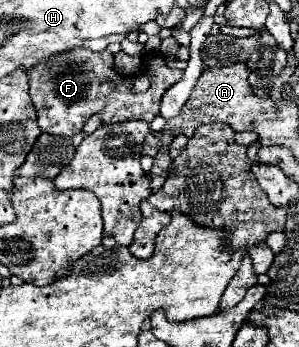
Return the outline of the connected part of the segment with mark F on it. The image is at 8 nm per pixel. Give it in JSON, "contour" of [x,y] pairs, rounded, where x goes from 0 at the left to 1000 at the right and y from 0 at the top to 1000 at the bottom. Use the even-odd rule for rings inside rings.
{"contour":[[[244,141],[231,153],[204,153],[177,182],[124,187],[97,205],[97,274],[124,308],[124,354],[144,383],[244,395],[264,383],[311,326],[338,326],[351,337],[344,354],[411,354],[438,343],[472,343],[505,354],[532,331],[532,297],[545,268],[585,245],[612,222],[612,199],[559,193],[559,170],[545,153],[498,153],[472,170],[465,199],[445,216],[405,216],[385,205],[378,159],[365,147],[298,147],[298,141]],[[472,210],[505,210],[505,245],[485,268],[452,268],[445,239]]]}

